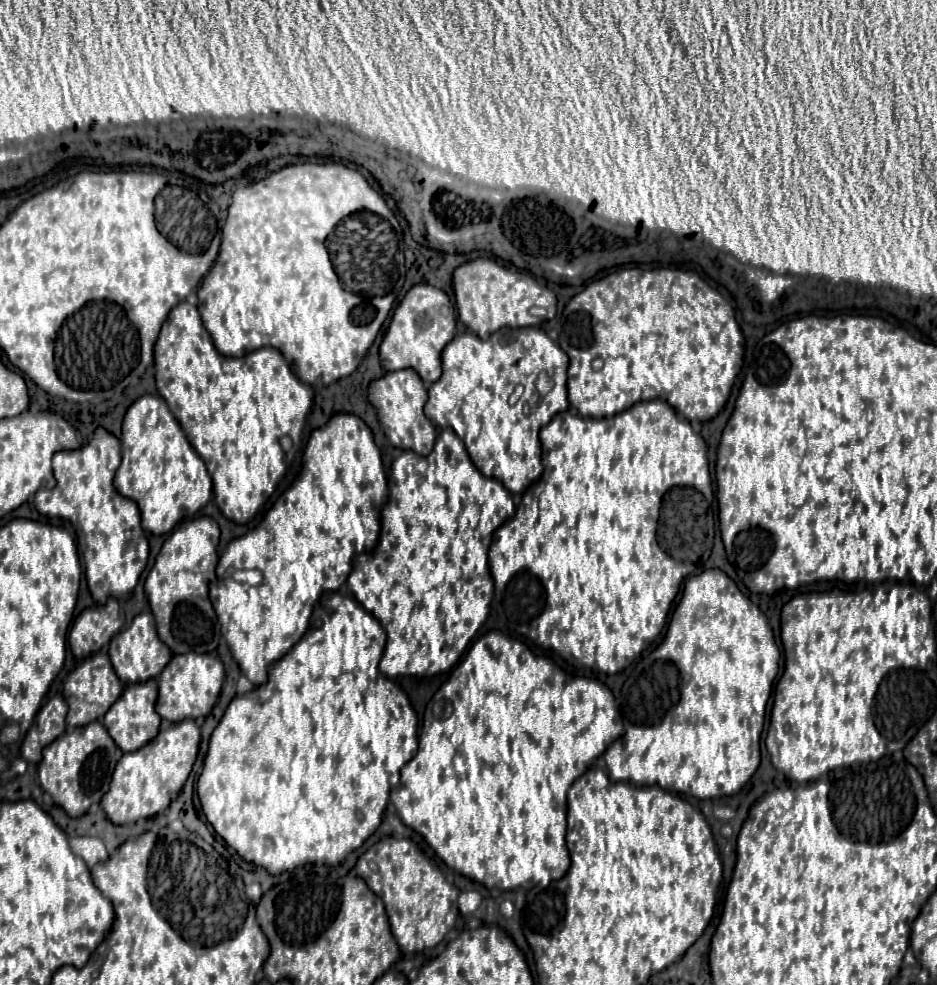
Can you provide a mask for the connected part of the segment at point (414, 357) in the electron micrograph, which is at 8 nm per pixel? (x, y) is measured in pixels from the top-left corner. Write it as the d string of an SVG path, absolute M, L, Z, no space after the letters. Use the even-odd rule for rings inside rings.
M418 283L410 287L404 299L394 309L392 321L380 343L380 363L384 371L412 367L424 383L436 381L440 377L440 349L452 341L456 329L456 313L448 295L428 283Z

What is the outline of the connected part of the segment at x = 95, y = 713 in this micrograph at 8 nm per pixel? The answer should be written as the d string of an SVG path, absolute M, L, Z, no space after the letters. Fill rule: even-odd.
M100 651L100 653L86 657L64 679L64 699L68 703L66 723L76 727L76 725L88 725L88 721L102 719L104 713L110 709L112 701L116 701L116 697L120 697L120 693L122 693L122 683L114 673L114 669L108 661L108 655Z

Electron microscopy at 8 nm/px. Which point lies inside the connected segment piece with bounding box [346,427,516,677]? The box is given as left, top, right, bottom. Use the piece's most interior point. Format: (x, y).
(427, 581)

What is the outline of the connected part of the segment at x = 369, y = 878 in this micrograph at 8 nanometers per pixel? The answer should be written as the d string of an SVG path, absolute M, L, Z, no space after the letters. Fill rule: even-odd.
M380 839L358 857L354 869L368 887L382 897L392 935L404 953L418 953L424 947L434 947L446 931L456 925L458 887L448 883L442 871L436 869L410 839Z

